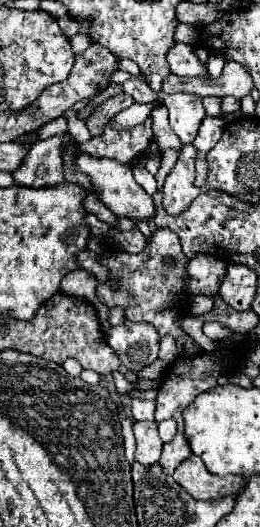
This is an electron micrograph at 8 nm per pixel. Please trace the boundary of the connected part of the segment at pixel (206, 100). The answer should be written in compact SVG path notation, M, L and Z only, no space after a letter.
M206 96L202 98L206 116L223 116L221 113L221 100L222 98L217 98L214 96Z

